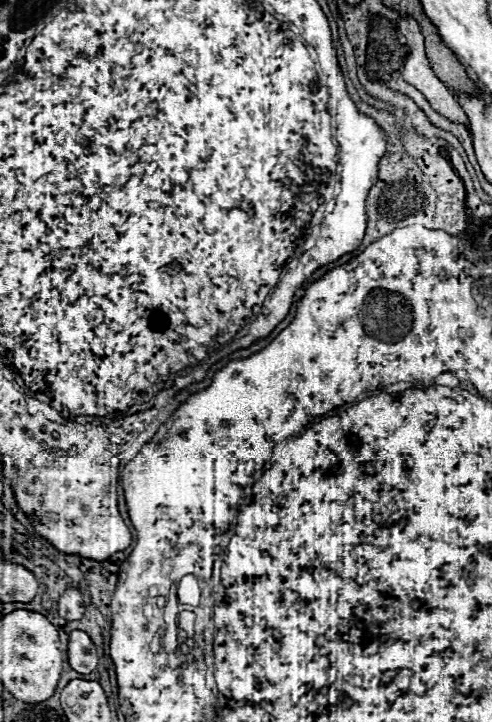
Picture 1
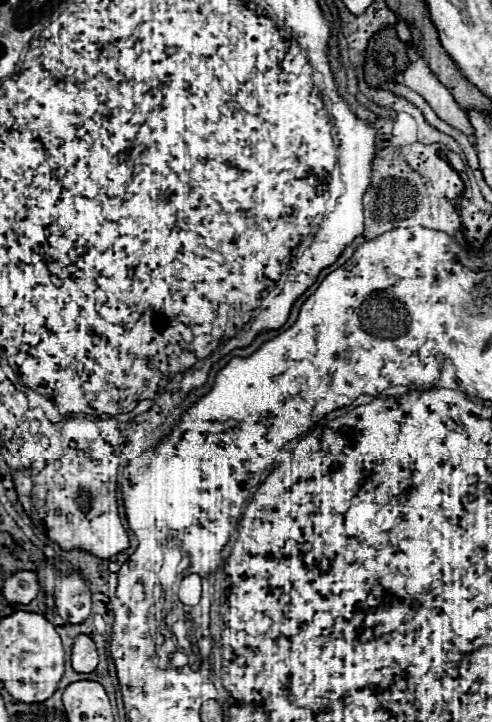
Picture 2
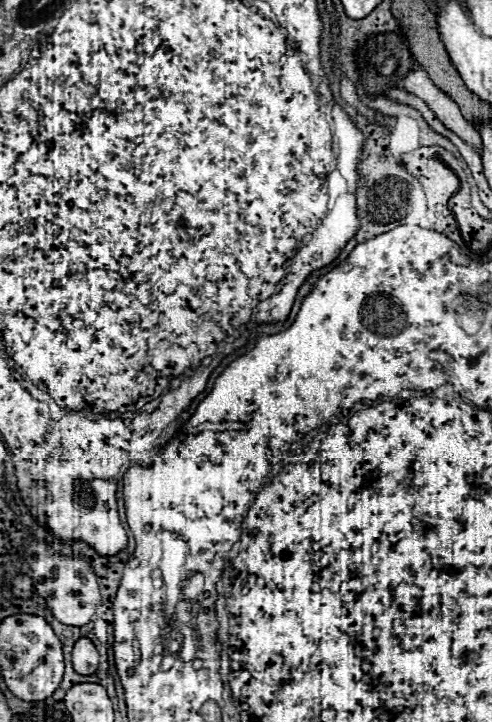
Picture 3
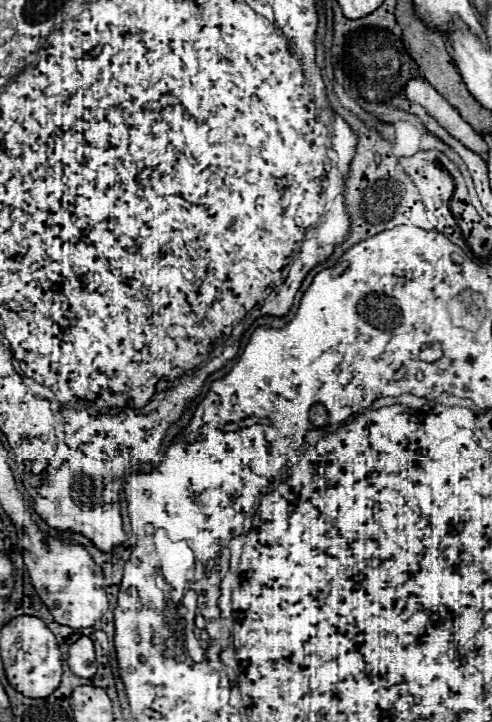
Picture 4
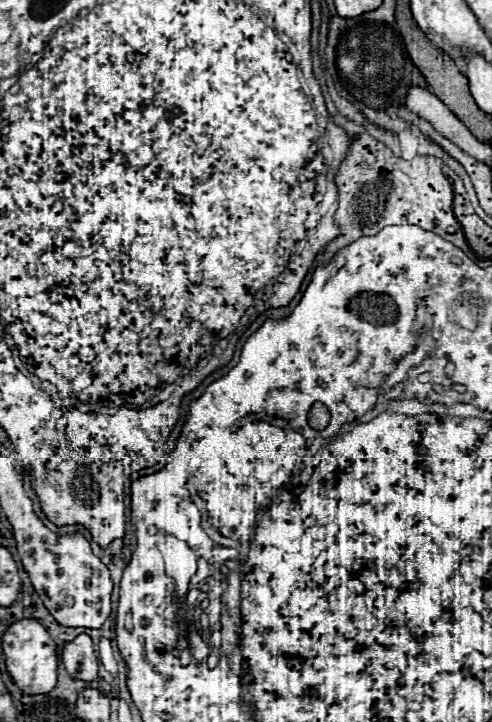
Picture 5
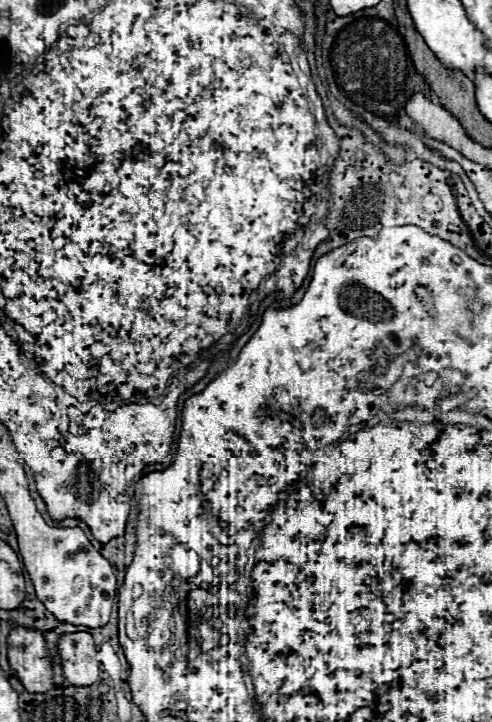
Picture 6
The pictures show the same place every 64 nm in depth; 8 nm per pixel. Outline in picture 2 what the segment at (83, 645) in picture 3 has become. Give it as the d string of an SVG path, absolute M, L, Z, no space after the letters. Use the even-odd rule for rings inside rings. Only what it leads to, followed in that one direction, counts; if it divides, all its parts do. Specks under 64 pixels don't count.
M80 634L74 640L74 646L72 646L72 666L80 674L94 672L96 666L98 666L98 650L96 650L94 642L86 634Z

